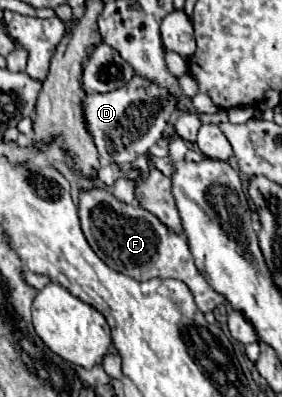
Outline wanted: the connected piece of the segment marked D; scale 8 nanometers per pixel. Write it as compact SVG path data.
M134 75L126 87L120 87L110 93L86 93L82 99L86 109L86 127L94 139L98 155L108 163L132 163L138 155L146 153L158 139L162 139L162 131L166 121L176 115L178 107L172 95Z

